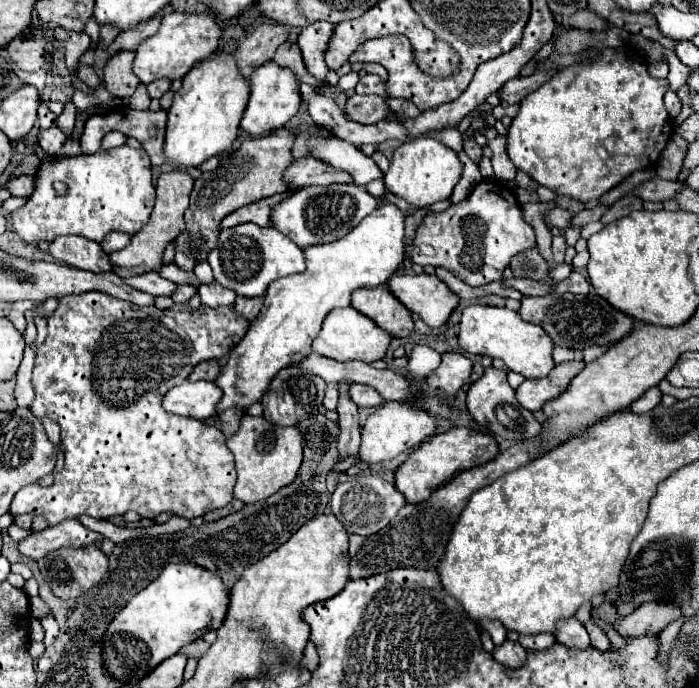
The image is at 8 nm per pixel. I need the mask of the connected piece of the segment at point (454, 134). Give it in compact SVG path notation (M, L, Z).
M454 129L454 131L440 131L438 135L430 135L430 137L442 141L442 143L448 145L450 149L454 149L456 153L462 151L462 135L458 133L458 129Z

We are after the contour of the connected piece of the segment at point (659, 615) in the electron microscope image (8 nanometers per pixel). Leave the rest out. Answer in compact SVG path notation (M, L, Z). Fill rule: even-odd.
M646 603L646 607L638 607L630 615L616 619L614 629L624 639L660 635L680 615L682 611L674 611L674 607L658 607L658 603Z

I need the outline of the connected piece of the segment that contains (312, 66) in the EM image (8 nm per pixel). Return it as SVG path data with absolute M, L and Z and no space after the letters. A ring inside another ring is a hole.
M316 21L308 27L304 27L298 35L298 47L302 51L302 59L304 59L304 65L308 69L308 73L312 77L316 77L320 83L324 83L326 75L328 75L328 67L324 65L324 59L322 59L322 51L332 35L332 29L334 25L332 23L326 23L326 21Z

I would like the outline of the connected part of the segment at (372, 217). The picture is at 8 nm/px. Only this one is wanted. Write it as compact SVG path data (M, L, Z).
M384 203L374 209L374 213L366 215L346 237L308 247L304 251L308 269L302 275L290 275L270 283L258 317L250 323L242 341L232 349L230 359L216 379L218 387L224 391L218 413L230 407L246 411L252 403L258 403L270 377L310 353L308 345L330 309L350 305L352 291L384 285L390 275L394 275L404 261L404 225L406 213L392 203Z

